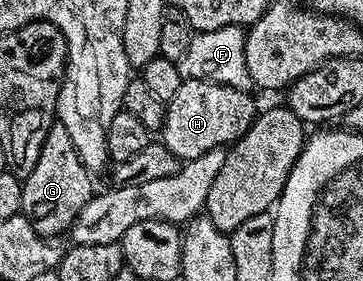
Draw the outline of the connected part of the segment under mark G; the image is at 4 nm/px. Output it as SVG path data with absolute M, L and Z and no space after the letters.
M58 122L52 123L48 136L41 146L37 164L28 171L23 180L23 211L37 234L44 238L62 237L70 233L74 220L93 195L91 189L92 173L83 166L77 154L77 146L73 146L73 138L69 138L69 130Z

